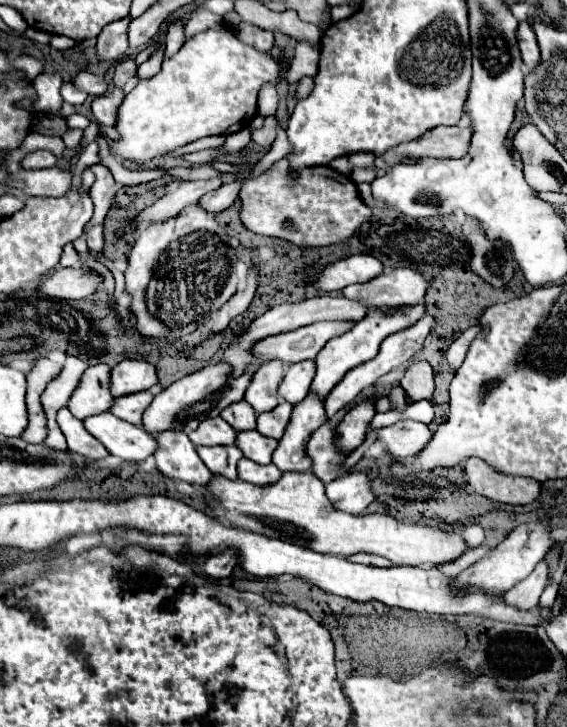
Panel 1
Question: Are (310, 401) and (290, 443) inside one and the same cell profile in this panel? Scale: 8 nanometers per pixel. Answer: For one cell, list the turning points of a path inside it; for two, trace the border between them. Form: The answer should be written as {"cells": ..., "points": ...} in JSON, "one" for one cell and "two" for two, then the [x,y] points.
{"cells":"one","points":[[298,423]]}

